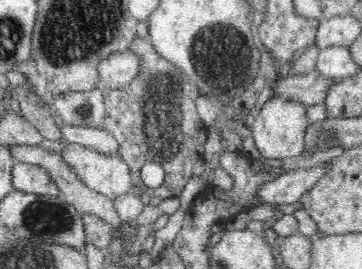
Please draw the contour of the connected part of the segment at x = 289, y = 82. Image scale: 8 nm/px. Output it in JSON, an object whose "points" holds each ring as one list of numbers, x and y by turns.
{"points":[[316,68,302,75,273,78,273,97,301,102,307,106,321,104,333,81,335,80,325,77]]}

